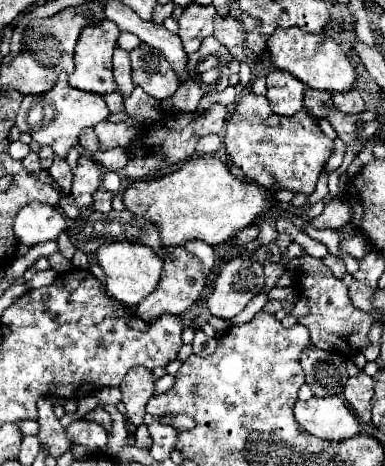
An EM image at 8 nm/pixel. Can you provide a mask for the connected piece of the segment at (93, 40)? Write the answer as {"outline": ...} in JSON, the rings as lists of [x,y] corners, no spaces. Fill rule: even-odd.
{"outline":[[[101,21],[101,23],[83,27],[77,47],[75,47],[75,73],[69,75],[71,87],[77,87],[89,93],[99,93],[99,95],[117,91],[117,83],[113,77],[113,67],[111,67],[111,57],[117,45],[117,37],[119,37],[119,29],[113,21]]]}

